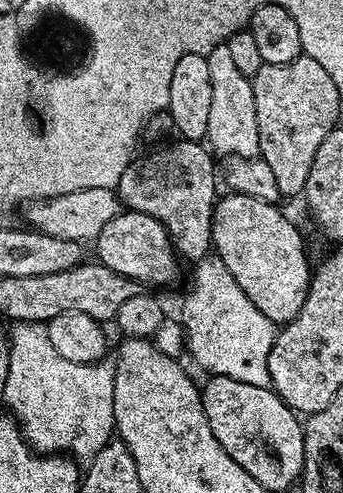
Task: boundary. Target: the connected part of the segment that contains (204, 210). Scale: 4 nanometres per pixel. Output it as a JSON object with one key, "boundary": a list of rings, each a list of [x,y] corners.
{"boundary":[[[180,138],[174,141],[166,148],[157,148],[146,156],[138,155],[133,159],[127,170],[123,170],[115,191],[126,209],[151,214],[151,218],[165,227],[182,261],[196,262],[210,255],[213,248],[213,210],[219,199],[219,168],[217,164],[213,165],[214,153],[204,143]]]}

